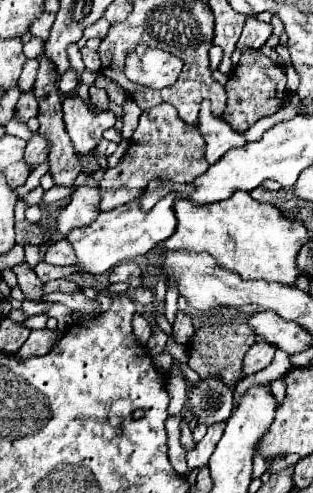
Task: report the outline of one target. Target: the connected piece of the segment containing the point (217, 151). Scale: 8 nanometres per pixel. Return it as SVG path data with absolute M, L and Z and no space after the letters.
M209 100L201 104L201 114L199 114L199 132L207 142L207 152L205 158L209 164L215 164L227 150L235 146L243 146L247 140L243 134L233 132L229 124L225 124L223 118L211 116L209 110Z

